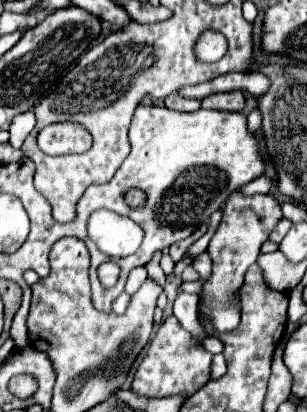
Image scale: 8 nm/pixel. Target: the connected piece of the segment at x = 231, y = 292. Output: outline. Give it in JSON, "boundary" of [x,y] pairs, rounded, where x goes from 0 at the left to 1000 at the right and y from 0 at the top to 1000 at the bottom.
{"boundary":[[[779,461],[746,476],[733,490],[733,519],[681,587],[681,621],[694,631],[694,655],[674,680],[655,684],[648,704],[648,772],[681,777],[687,801],[720,811],[739,801],[765,801],[785,772],[785,733],[779,704],[792,694],[792,670],[818,641],[837,636],[857,587],[876,578],[896,544],[922,529],[915,500],[889,476],[792,476]]]}

